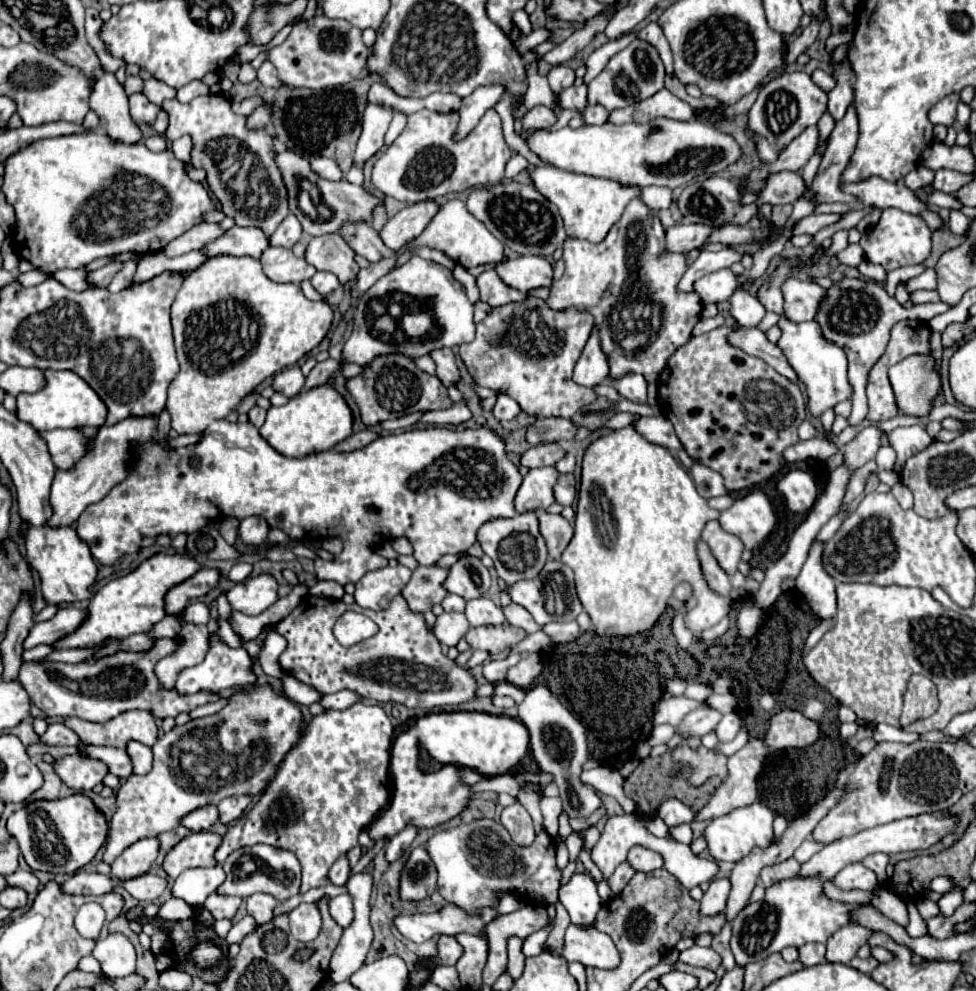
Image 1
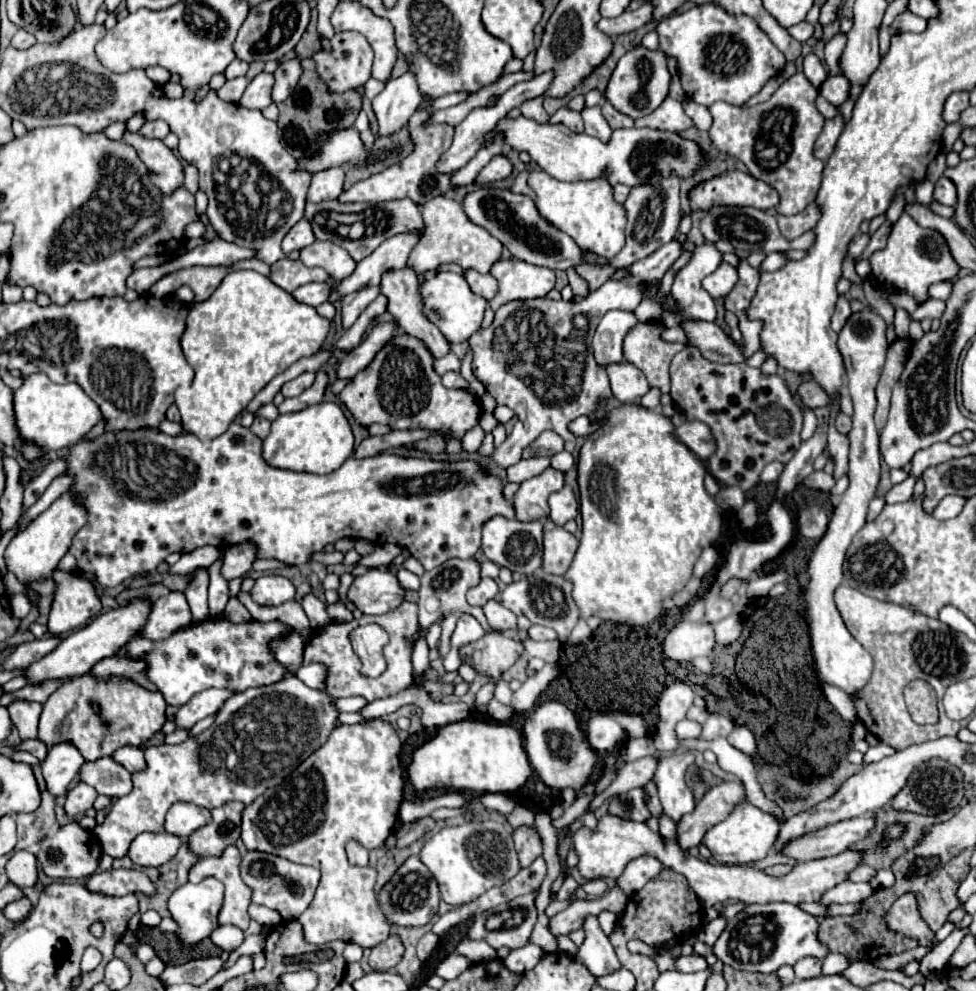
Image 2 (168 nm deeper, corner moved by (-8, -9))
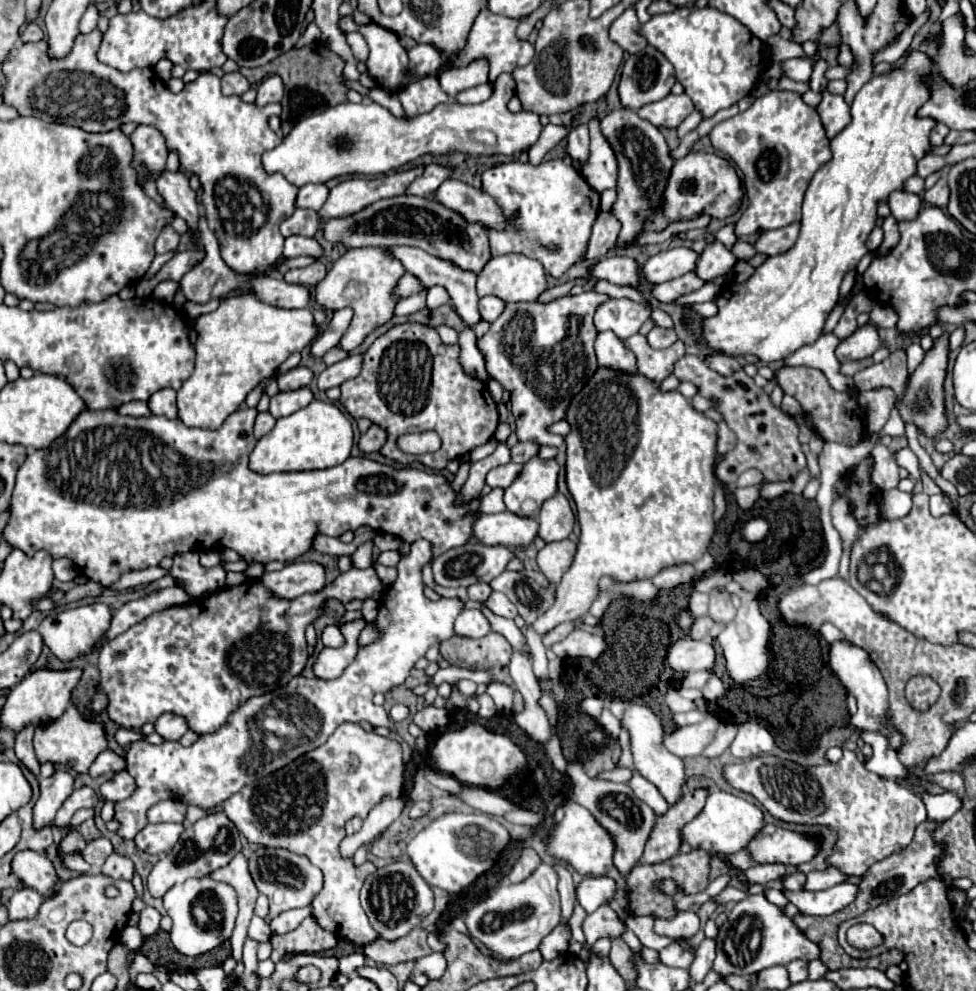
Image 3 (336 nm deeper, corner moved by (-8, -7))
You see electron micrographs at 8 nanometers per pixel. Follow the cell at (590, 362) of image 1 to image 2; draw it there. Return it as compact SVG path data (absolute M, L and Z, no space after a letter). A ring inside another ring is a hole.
M609 310L593 336L593 350L595 360L605 366L613 360L623 360L623 338L631 328L635 328L637 318L633 312L627 310Z

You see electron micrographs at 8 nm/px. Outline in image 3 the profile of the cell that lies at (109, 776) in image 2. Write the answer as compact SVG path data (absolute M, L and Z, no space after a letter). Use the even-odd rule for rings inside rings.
M123 770L123 772L117 772L111 780L103 782L99 792L105 800L111 800L111 802L119 802L119 800L125 800L133 794L135 790L135 780Z

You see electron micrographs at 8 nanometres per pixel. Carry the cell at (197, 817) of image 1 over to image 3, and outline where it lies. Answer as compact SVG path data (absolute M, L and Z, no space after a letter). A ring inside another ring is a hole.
M163 800L163 802L157 802L155 806L151 806L151 810L147 812L147 818L151 824L159 824L159 822L183 824L185 810L187 810L185 804L179 800Z

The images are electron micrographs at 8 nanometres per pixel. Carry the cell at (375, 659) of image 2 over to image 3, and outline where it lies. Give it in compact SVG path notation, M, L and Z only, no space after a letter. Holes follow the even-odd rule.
M413 542L411 554L401 558L397 566L397 582L389 586L387 596L381 600L379 616L375 618L383 632L379 642L361 648L357 658L339 678L291 678L281 690L253 696L243 702L229 714L227 722L217 732L203 734L187 748L179 742L163 742L159 746L149 742L131 744L125 758L127 772L135 778L135 790L127 800L115 802L115 820L119 822L117 834L123 840L133 840L135 834L149 824L149 806L161 800L179 800L201 806L203 810L215 808L243 786L249 786L257 778L265 778L297 760L301 754L315 750L345 722L369 722L373 726L389 728L391 722L385 708L371 702L375 692L387 692L393 686L401 686L429 646L449 640L455 634L453 622L463 610L461 600L441 598L431 602L423 596L421 566L427 562L431 562L429 542Z

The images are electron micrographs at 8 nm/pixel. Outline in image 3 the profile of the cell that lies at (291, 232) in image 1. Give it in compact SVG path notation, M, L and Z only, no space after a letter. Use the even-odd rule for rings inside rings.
M297 208L291 218L281 224L281 234L287 236L315 236L319 230L319 214L315 210Z

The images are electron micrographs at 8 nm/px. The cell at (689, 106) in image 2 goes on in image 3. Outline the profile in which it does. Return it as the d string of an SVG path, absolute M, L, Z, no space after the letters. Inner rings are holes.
M695 110L693 114L689 114L689 116L681 122L681 126L677 128L677 134L683 138L683 136L689 134L691 130L695 130L695 128L701 124L701 120L703 120L703 114L701 114L699 110Z

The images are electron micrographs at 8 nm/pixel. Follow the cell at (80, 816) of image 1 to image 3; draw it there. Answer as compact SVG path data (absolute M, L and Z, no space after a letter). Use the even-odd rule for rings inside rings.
M57 848L57 854L59 854L63 866L77 872L77 874L85 874L91 870L91 866L85 862L85 858L79 852L65 852L63 848Z

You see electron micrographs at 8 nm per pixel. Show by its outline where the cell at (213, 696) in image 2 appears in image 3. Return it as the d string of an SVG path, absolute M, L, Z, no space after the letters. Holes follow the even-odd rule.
M163 714L155 724L155 732L159 732L165 740L179 740L187 730L189 724L179 714Z

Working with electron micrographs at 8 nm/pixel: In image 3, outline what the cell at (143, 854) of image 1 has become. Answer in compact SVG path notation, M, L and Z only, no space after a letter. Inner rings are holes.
M147 824L137 836L135 844L147 854L167 854L179 840L183 824Z

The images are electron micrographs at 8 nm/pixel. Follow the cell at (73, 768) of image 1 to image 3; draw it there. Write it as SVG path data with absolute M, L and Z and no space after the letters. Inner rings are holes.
M83 786L83 788L75 790L75 792L63 802L61 810L57 812L55 824L61 826L61 828L65 828L65 826L71 822L73 814L75 814L79 808L89 808L89 806L95 806L97 802L99 802L99 796L97 796L97 792L95 792L93 788Z

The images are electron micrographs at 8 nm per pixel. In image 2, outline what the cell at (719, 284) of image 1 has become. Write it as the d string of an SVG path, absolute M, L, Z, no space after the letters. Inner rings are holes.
M721 262L719 268L701 282L701 286L703 286L713 298L721 298L721 296L727 296L727 294L731 292L731 288L735 286L737 280L739 280L739 278L737 278L737 270L735 270L731 264Z

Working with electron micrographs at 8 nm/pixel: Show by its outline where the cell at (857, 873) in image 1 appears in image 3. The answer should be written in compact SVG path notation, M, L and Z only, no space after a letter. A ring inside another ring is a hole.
M843 882L843 884L837 884L827 890L785 892L785 896L805 916L829 916L829 914L835 914L841 908L849 906L853 902L853 898L857 898L857 884Z

